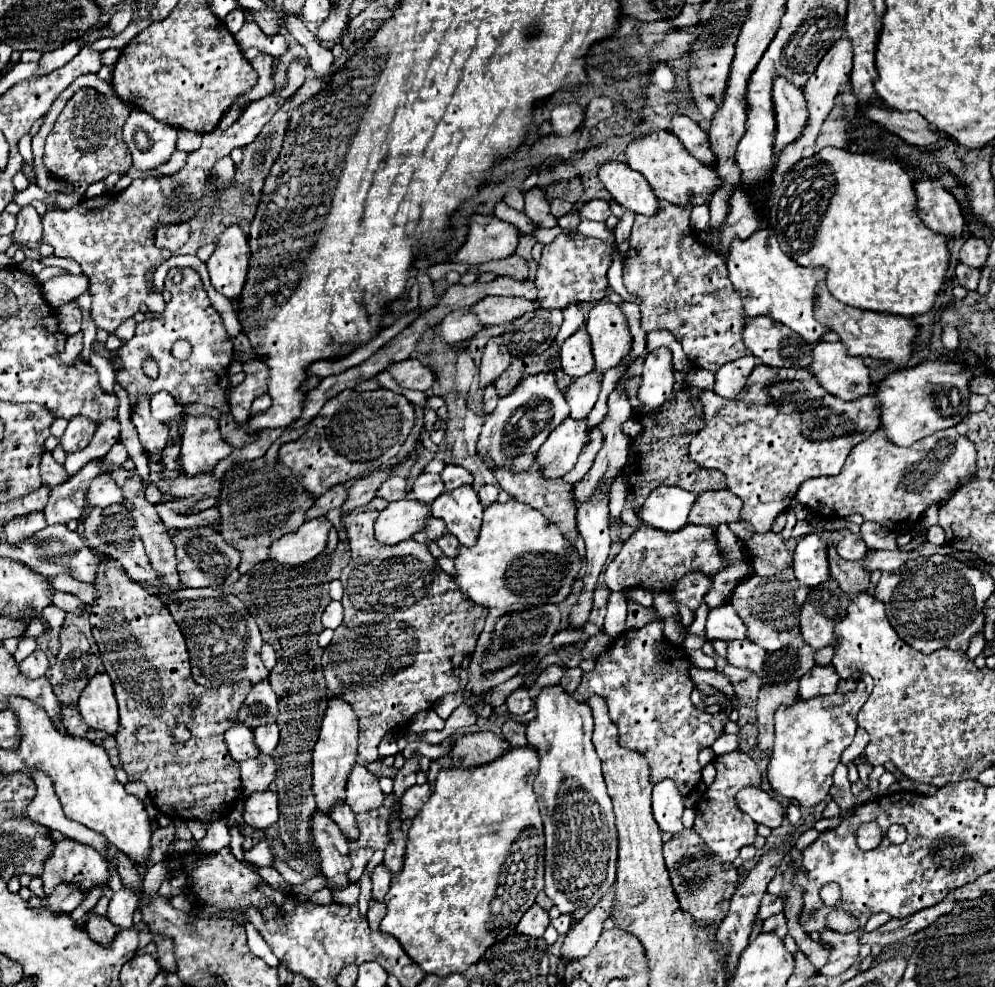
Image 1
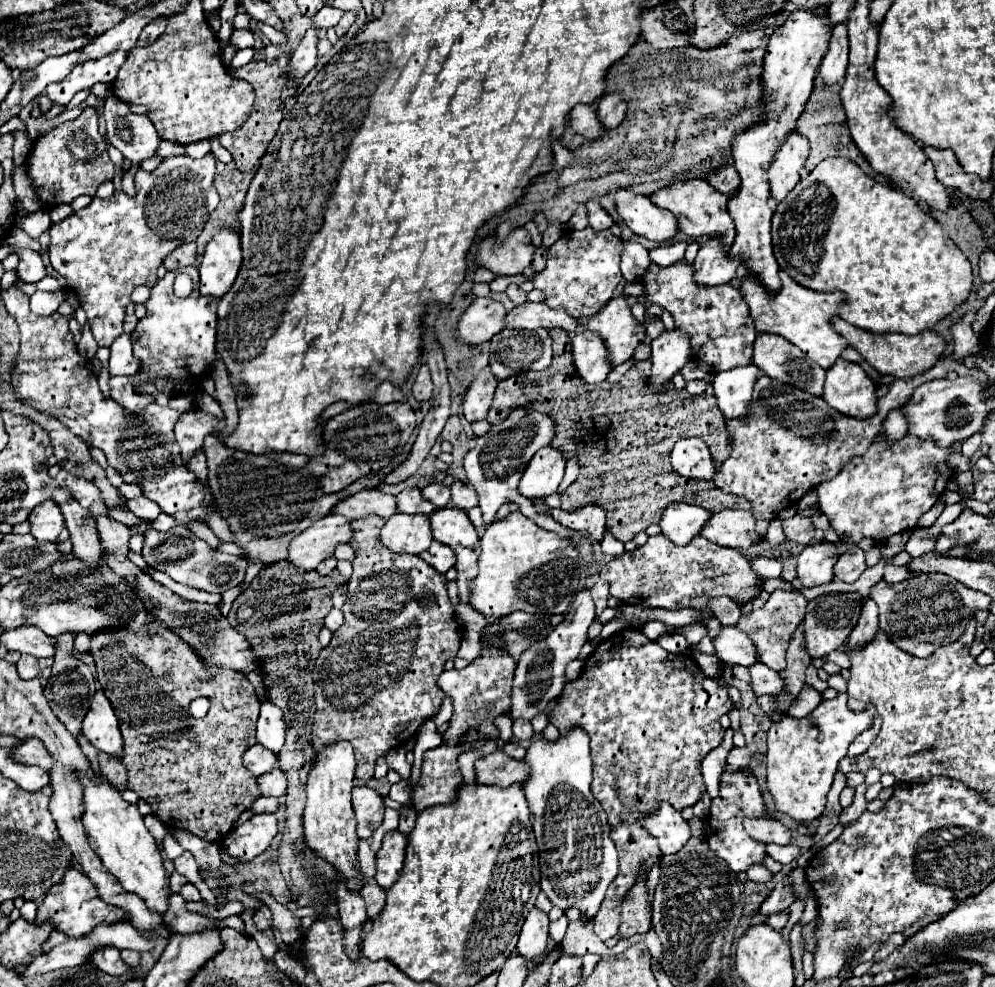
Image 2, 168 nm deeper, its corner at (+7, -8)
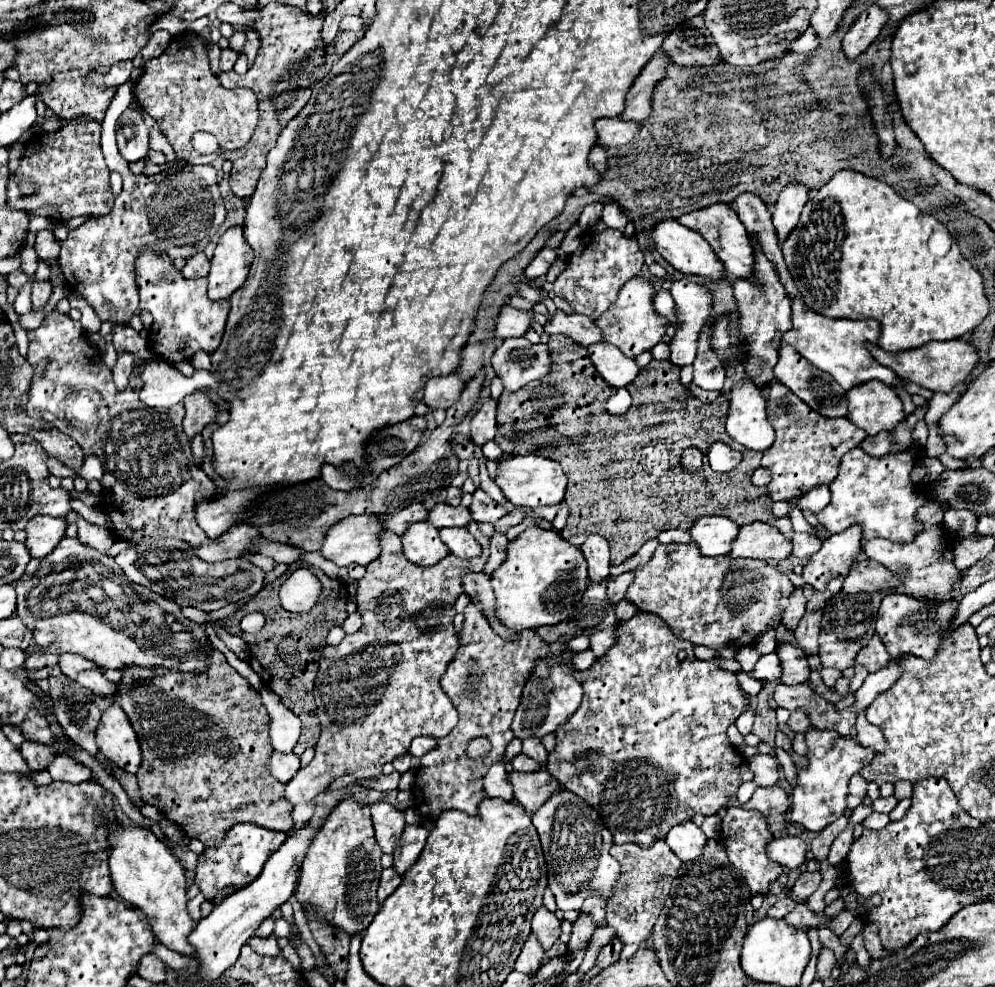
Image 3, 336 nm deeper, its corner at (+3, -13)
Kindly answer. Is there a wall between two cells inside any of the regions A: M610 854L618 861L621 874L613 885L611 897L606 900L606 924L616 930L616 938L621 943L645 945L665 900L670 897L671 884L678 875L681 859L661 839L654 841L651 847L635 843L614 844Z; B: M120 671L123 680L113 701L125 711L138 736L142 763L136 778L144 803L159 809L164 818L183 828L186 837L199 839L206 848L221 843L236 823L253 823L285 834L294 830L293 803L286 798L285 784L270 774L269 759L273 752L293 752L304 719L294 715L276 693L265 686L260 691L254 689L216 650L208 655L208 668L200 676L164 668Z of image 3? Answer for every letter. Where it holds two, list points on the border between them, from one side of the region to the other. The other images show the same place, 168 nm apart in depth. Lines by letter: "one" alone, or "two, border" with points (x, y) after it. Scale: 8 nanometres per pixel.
A: one
B: two, border (259, 691), (262, 705), (269, 715), (268, 734), (274, 751)

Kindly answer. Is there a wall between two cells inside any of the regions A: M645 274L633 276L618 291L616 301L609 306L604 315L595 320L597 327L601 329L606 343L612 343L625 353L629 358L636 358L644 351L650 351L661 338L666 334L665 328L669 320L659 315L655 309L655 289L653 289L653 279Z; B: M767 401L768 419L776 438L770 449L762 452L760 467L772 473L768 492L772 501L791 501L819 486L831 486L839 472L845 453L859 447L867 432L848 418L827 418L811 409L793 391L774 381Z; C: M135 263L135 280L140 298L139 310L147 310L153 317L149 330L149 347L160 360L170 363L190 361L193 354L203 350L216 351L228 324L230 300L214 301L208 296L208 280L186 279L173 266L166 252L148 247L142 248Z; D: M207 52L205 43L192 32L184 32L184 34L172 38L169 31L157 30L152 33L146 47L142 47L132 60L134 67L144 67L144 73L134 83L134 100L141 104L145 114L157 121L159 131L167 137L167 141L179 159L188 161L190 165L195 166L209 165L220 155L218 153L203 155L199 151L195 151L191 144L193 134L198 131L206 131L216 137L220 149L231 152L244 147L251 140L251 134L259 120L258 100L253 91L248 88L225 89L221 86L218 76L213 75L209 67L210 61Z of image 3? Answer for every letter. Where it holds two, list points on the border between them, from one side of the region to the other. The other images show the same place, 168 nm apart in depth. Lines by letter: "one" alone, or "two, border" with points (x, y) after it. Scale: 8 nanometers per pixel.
A: one
B: one
C: one
D: two, border (172, 38), (163, 52), (151, 58), (143, 66)

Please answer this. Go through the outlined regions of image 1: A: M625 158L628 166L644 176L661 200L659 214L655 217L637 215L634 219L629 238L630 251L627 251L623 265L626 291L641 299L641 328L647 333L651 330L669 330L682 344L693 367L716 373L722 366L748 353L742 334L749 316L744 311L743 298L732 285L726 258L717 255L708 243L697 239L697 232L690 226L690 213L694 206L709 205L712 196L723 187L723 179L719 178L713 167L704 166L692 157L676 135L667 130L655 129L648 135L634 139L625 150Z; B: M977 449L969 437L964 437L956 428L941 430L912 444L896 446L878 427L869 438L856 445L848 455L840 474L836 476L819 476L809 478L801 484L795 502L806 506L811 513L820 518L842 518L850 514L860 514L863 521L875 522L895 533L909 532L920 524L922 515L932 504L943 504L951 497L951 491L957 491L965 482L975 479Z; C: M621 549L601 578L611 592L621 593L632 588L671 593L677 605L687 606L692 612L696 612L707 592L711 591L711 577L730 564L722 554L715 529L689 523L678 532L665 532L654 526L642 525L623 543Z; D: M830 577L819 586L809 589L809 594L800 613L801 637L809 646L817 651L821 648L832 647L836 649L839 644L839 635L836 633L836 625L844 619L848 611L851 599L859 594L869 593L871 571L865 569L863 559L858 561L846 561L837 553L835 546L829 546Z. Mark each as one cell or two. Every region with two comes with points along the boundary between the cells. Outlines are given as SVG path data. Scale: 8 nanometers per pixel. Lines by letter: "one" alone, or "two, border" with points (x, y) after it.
A: two, border (661, 201), (664, 199), (670, 204), (689, 205), (691, 207)
B: one
C: two, border (710, 577), (700, 572), (688, 573), (674, 586), (671, 592)
D: two, border (830, 577), (838, 583), (850, 599)

